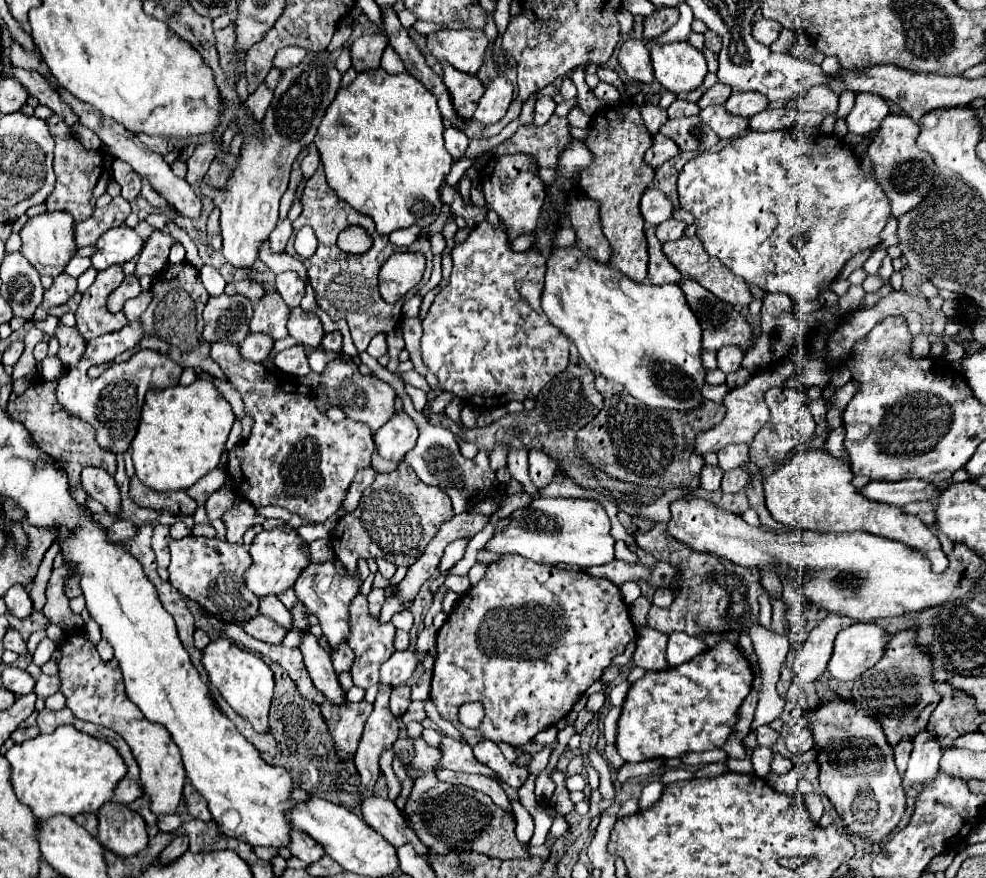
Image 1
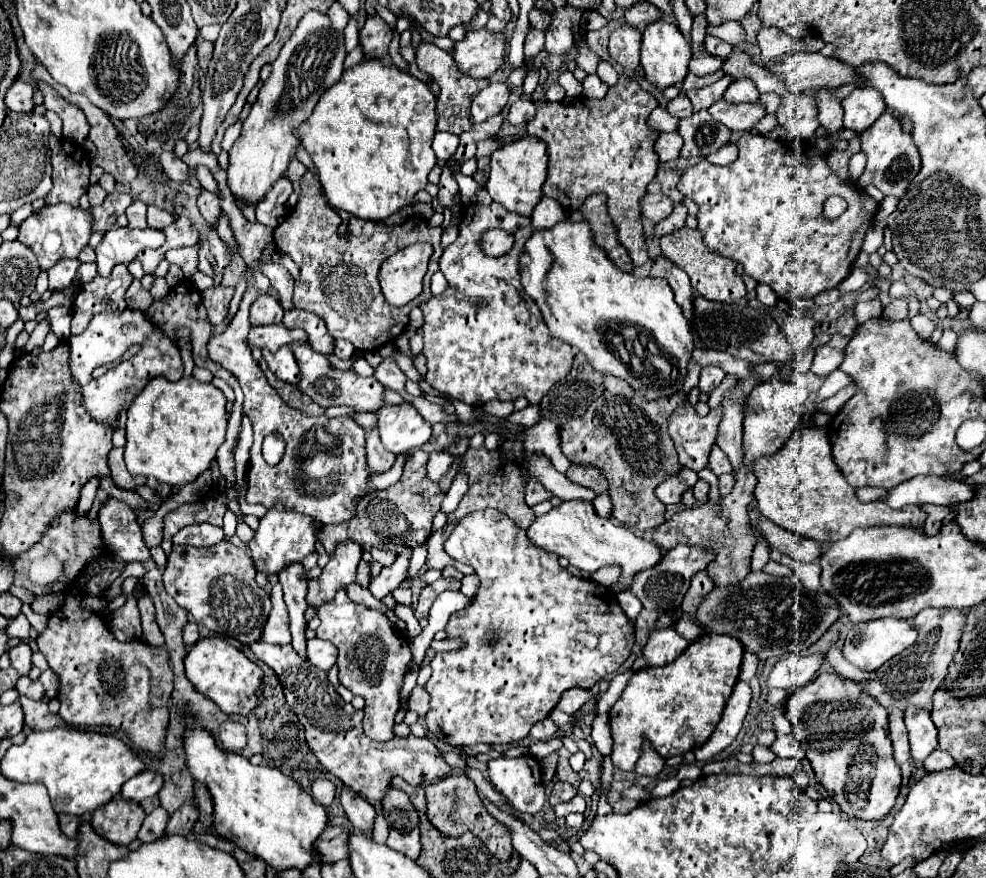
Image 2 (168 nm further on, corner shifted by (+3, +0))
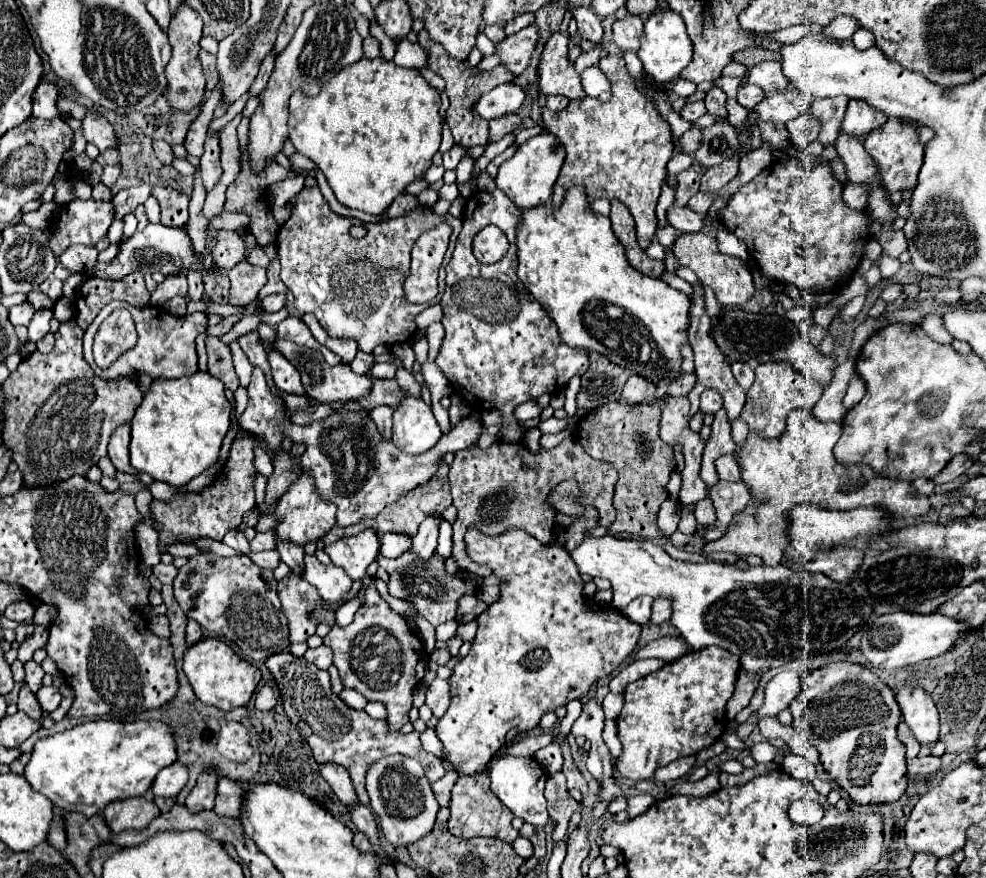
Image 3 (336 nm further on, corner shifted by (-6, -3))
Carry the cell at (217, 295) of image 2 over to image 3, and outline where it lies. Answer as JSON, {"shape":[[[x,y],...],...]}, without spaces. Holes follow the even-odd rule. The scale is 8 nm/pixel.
{"shape":[[[244,260],[230,270],[228,278],[230,278],[230,304],[246,306],[258,296],[260,288],[266,284],[266,270],[256,268]]]}

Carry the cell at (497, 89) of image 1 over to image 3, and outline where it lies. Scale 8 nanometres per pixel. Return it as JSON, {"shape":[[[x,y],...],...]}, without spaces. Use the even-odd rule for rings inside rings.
{"shape":[[[506,82],[496,86],[494,90],[486,92],[476,104],[474,110],[480,118],[484,120],[494,120],[500,118],[504,114],[512,114],[516,112],[522,102],[524,102],[524,90],[520,86],[516,86],[514,82]]]}

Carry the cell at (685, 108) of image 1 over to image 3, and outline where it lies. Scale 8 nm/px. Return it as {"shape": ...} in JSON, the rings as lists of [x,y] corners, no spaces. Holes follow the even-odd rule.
{"shape":[[[702,102],[686,104],[686,106],[682,108],[682,112],[680,112],[680,116],[682,116],[684,120],[688,120],[688,122],[696,122],[702,114],[706,114],[706,108],[704,108],[704,104],[702,104]]]}

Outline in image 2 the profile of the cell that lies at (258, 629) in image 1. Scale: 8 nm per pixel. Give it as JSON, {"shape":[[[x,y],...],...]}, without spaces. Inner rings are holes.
{"shape":[[[279,583],[271,589],[271,615],[265,625],[263,641],[271,645],[289,645],[291,643],[291,631],[289,631],[289,617],[287,617],[287,605],[283,601],[283,589],[279,589]]]}

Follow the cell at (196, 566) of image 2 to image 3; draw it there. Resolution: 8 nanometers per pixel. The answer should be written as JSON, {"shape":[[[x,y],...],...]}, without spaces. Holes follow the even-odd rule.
{"shape":[[[206,552],[188,558],[188,562],[182,568],[178,568],[178,576],[174,578],[174,596],[188,618],[196,620],[204,630],[214,632],[216,636],[236,644],[246,660],[264,662],[268,656],[284,652],[288,648],[288,624],[280,610],[280,598],[276,594],[274,574],[272,570],[262,570],[260,566],[256,566],[248,554],[218,558]]]}

